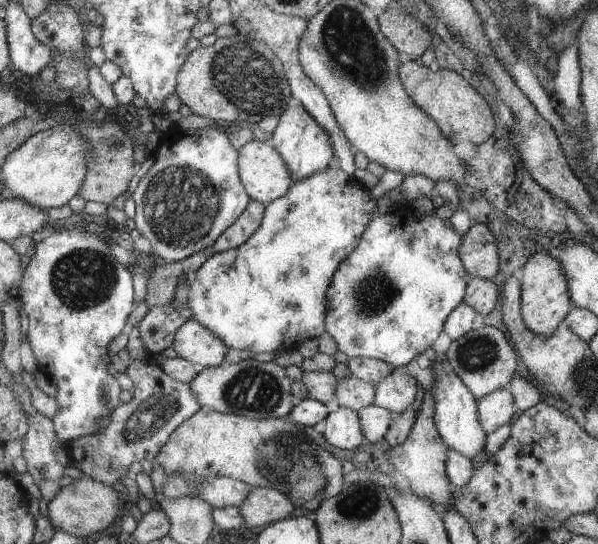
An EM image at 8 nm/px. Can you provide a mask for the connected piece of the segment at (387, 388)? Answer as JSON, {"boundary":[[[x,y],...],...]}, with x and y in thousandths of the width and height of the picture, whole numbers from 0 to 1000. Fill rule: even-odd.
{"boundary":[[[677,673],[662,676],[656,689],[630,708],[629,744],[666,763],[697,744],[701,733],[699,700]]]}

